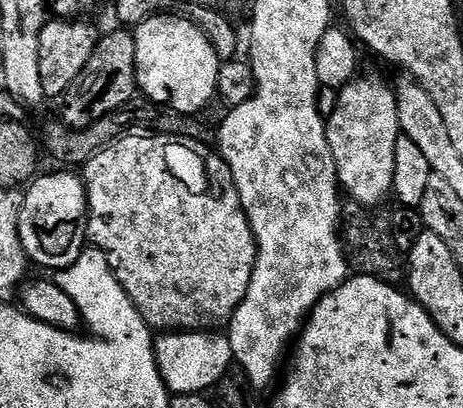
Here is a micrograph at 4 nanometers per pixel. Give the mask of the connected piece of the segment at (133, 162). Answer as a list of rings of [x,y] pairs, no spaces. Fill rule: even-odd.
[[[132,133],[124,135],[123,138],[118,139],[116,143],[111,143],[107,147],[102,147],[90,161],[84,163],[81,168],[81,178],[83,181],[83,188],[87,191],[87,239],[90,246],[96,247],[101,253],[105,253],[105,261],[109,261],[109,269],[113,269],[113,273],[117,277],[117,281],[125,289],[128,299],[133,301],[133,305],[141,313],[141,317],[145,323],[148,323],[152,329],[158,329],[160,332],[188,332],[188,331],[202,331],[210,332],[212,329],[222,328],[224,325],[230,324],[231,318],[235,310],[241,305],[241,301],[245,297],[245,293],[249,289],[249,281],[253,277],[253,269],[255,268],[255,234],[247,220],[245,209],[239,200],[237,189],[233,185],[226,185],[219,192],[214,195],[211,192],[211,151],[212,148],[208,144],[200,143],[197,139],[184,139],[177,135],[160,135],[158,133]]]

